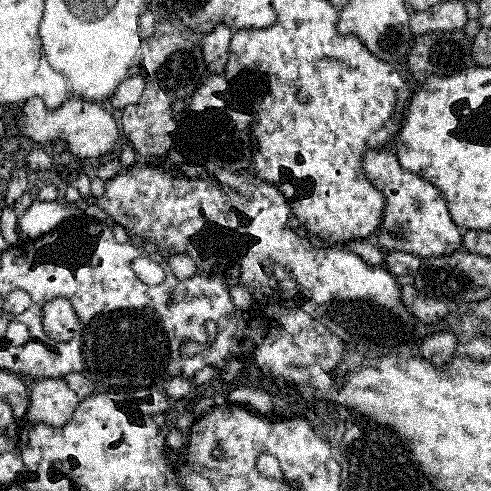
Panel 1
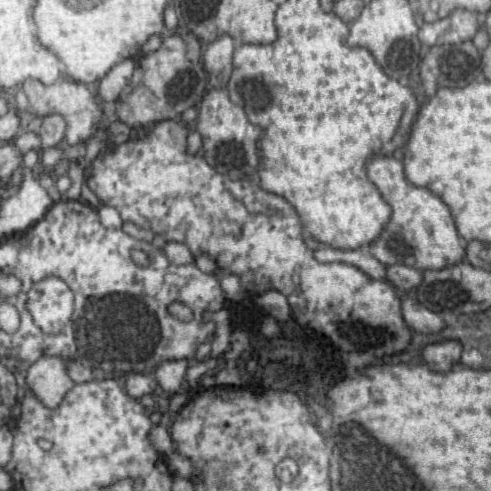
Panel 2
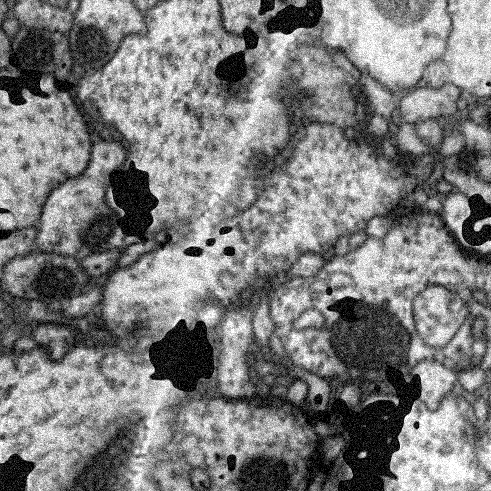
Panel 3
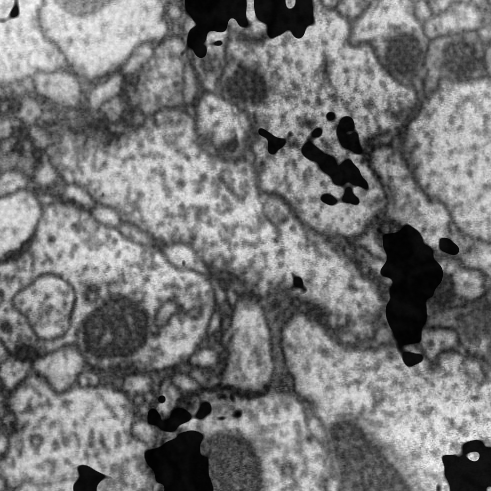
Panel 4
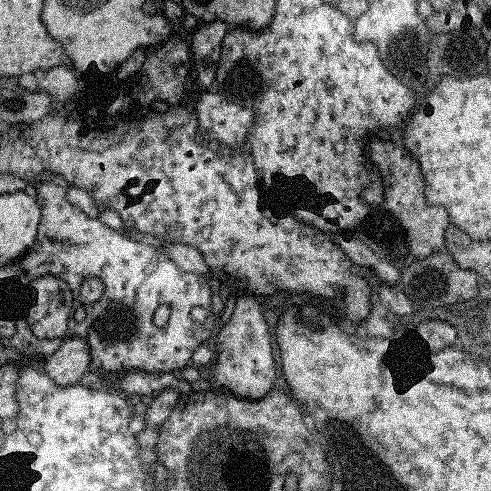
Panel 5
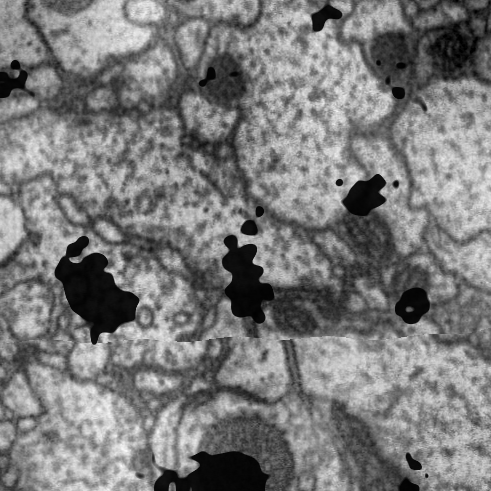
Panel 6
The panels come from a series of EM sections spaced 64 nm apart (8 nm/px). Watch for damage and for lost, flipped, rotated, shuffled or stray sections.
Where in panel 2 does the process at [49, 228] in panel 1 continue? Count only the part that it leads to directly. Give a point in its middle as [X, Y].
[17, 213]

